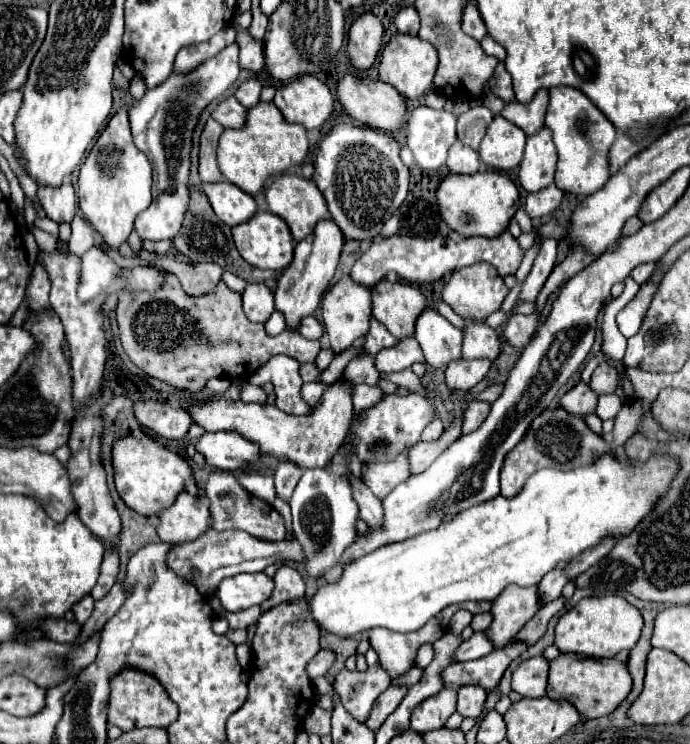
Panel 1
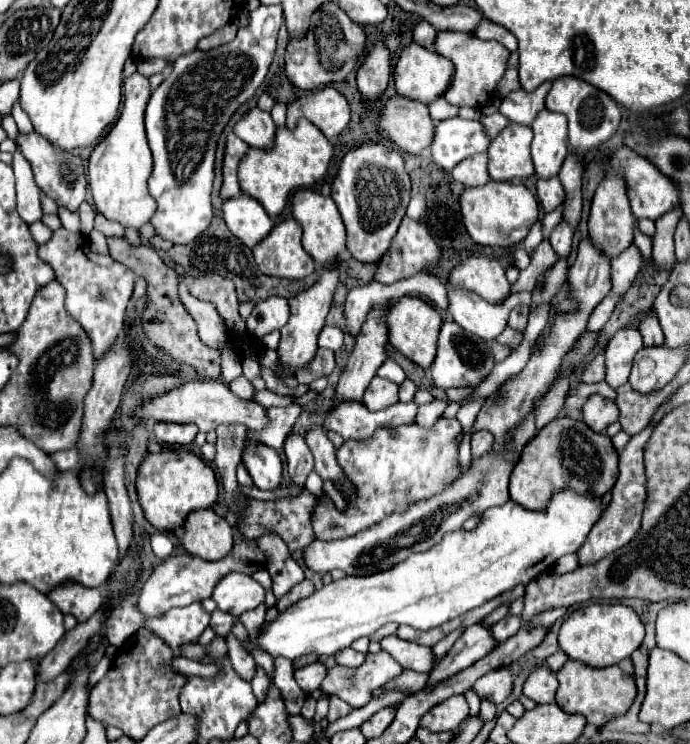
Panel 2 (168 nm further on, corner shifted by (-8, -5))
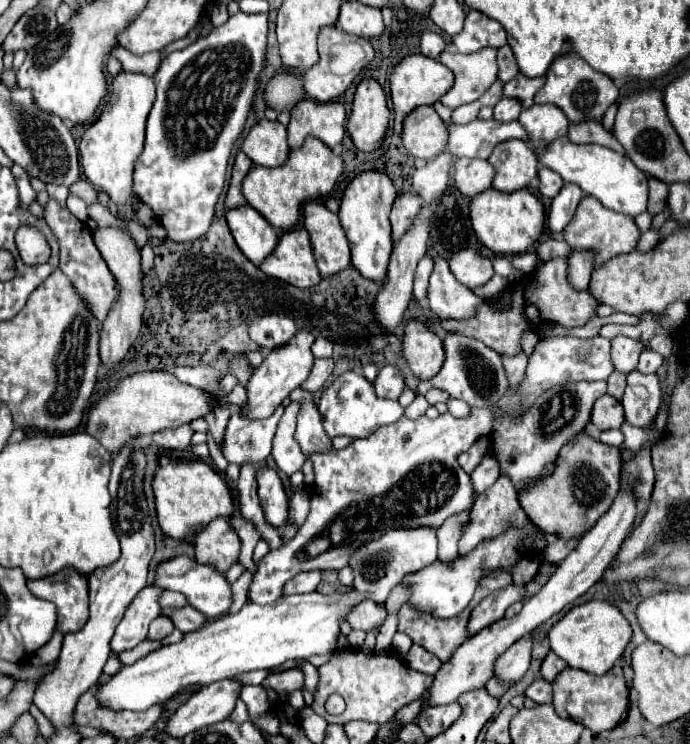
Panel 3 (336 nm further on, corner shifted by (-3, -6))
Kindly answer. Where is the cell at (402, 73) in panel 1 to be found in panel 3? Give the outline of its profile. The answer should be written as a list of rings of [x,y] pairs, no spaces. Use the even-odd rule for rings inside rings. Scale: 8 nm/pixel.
[[[411,54],[407,56],[391,74],[391,100],[393,100],[393,112],[395,112],[395,124],[401,126],[403,118],[419,108],[419,106],[431,106],[435,104],[449,88],[453,86],[453,72],[443,66],[441,62],[427,58],[423,54]]]

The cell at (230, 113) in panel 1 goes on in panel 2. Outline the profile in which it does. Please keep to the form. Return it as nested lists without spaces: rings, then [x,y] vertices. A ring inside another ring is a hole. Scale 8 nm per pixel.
[[[258,107],[250,109],[234,125],[234,133],[242,141],[246,141],[250,147],[260,147],[260,149],[266,149],[272,145],[274,131],[276,131],[276,125],[274,125],[270,113],[264,113]]]

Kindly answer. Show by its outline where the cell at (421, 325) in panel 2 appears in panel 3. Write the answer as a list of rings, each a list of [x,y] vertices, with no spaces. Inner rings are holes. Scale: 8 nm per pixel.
[[[407,322],[403,330],[403,354],[419,380],[431,380],[443,366],[445,350],[441,338],[421,322]]]

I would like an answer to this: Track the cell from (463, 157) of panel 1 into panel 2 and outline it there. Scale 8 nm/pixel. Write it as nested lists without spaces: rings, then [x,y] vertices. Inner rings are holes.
[[[476,153],[476,155],[460,161],[460,165],[456,165],[456,169],[452,169],[452,177],[466,187],[484,185],[484,183],[490,181],[486,163],[488,163],[488,155]]]

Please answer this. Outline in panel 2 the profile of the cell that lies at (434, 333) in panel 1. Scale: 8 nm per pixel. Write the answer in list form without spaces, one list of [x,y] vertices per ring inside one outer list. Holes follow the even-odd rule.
[[[446,319],[442,323],[440,337],[438,337],[436,359],[430,367],[434,383],[442,389],[478,385],[490,375],[492,369],[494,369],[494,361],[492,361],[492,353],[490,353],[490,343],[480,341],[480,337],[472,337],[472,333],[460,329],[460,325],[456,325],[452,319]]]

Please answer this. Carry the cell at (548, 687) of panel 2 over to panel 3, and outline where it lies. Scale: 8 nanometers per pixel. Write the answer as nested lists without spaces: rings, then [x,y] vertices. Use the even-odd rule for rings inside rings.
[[[539,678],[539,680],[535,680],[535,682],[527,688],[525,696],[531,698],[533,702],[537,702],[537,704],[551,704],[551,700],[553,700],[553,690],[551,690],[551,684],[549,684],[547,680]]]

